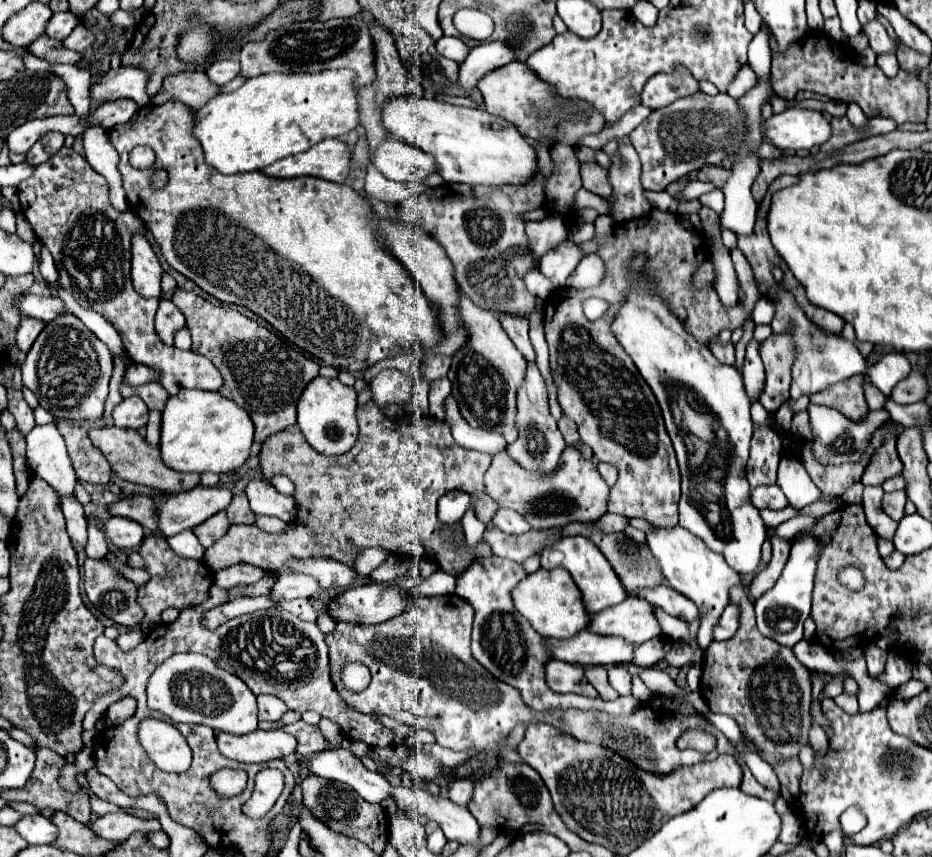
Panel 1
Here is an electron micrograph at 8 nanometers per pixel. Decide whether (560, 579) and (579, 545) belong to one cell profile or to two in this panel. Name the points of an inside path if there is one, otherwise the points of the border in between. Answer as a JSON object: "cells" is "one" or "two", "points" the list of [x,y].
{"cells":"two","points":[[541,568],[551,570],[563,567],[563,569],[567,569],[581,592],[582,604],[588,614]]}

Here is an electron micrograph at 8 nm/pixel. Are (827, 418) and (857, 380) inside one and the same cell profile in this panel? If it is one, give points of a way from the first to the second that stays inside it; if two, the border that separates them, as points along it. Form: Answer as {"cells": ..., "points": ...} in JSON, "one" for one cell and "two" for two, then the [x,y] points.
{"cells":"two","points":[[810,403],[837,409],[837,411],[840,411],[845,417],[850,417],[853,421],[858,421],[858,418],[861,418],[870,411]]}

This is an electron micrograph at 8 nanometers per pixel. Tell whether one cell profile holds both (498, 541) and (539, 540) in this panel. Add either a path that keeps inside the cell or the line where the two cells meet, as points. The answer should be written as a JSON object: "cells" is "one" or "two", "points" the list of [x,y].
{"cells":"one","points":[[516,553]]}

